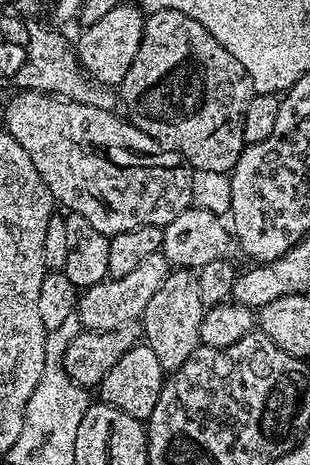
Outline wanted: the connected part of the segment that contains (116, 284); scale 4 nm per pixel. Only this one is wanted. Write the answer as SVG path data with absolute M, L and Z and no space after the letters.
M158 252L149 255L143 263L138 263L138 267L134 267L130 275L122 275L122 279L105 279L94 283L79 294L76 302L75 312L80 317L81 326L85 330L101 333L139 322L146 311L146 303L150 303L154 291L162 287L169 272L169 261Z

